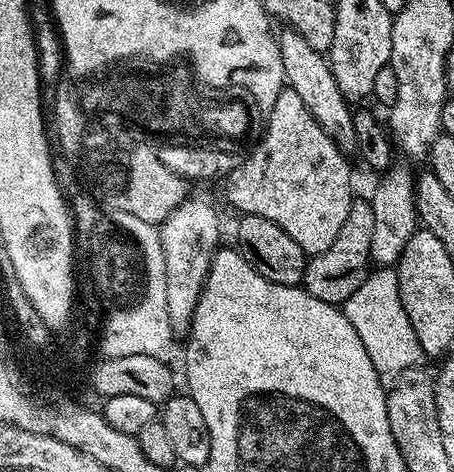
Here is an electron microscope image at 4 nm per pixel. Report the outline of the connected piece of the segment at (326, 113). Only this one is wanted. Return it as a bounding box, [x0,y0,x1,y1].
[277,27,357,153]

